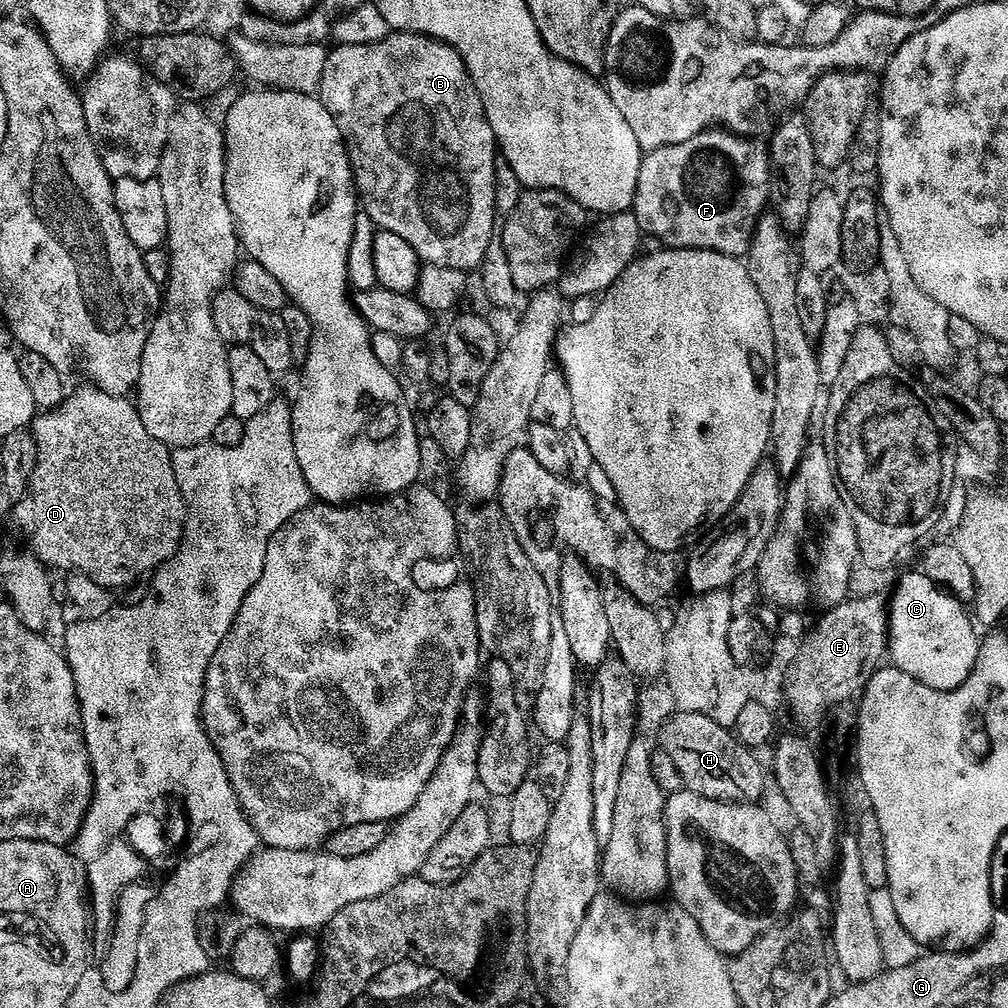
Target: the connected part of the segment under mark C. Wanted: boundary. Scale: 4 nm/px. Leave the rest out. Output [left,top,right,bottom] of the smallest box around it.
[887,570,978,691]

